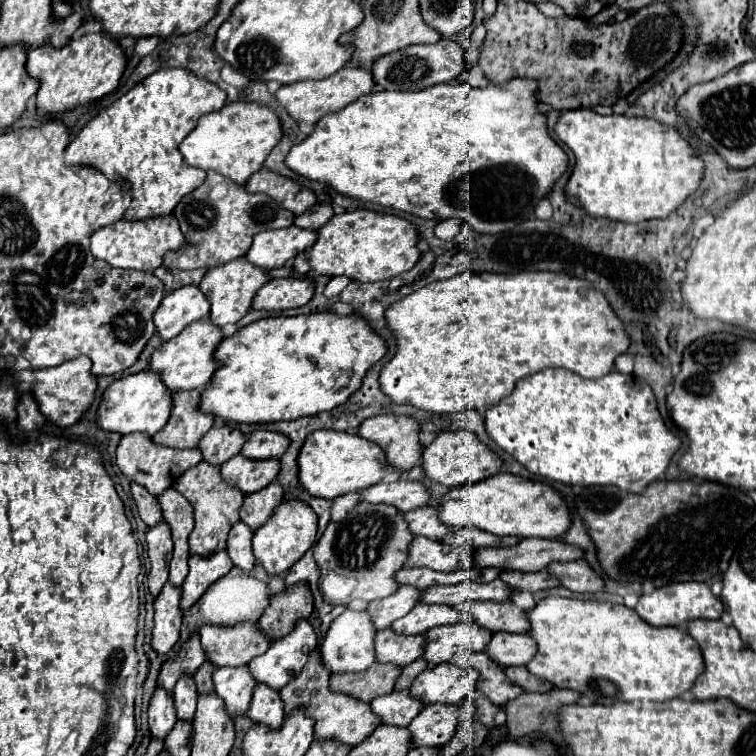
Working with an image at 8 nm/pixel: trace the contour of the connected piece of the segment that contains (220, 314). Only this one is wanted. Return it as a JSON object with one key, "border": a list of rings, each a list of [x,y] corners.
{"border":[[[239,257],[239,261],[231,261],[229,265],[219,265],[213,267],[205,273],[205,277],[199,283],[199,289],[209,297],[211,303],[211,321],[217,327],[225,327],[229,323],[237,323],[241,317],[247,315],[247,311],[251,309],[251,299],[257,293],[257,289],[261,285],[265,285],[269,281],[267,273],[255,265],[251,265],[245,257]]]}

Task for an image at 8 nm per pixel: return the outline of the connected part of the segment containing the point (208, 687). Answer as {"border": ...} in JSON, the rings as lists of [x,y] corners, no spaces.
{"border":[[[205,661],[205,663],[197,669],[197,673],[193,675],[199,695],[203,695],[203,693],[213,693],[213,681],[211,681],[211,673],[213,673],[213,671],[215,671],[215,667],[209,665],[209,661]]]}

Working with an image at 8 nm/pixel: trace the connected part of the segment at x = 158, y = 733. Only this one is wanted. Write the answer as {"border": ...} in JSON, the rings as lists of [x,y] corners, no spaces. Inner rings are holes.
{"border":[[[155,689],[149,705],[149,733],[151,739],[165,739],[175,725],[175,709],[171,705],[171,695],[163,689]]]}

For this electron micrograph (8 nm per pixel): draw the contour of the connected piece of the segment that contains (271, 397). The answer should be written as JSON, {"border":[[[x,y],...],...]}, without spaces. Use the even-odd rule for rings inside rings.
{"border":[[[331,311],[267,317],[235,335],[221,339],[215,349],[219,361],[197,409],[225,423],[293,421],[345,403],[359,387],[367,369],[385,355],[387,347],[357,315],[337,317]]]}

